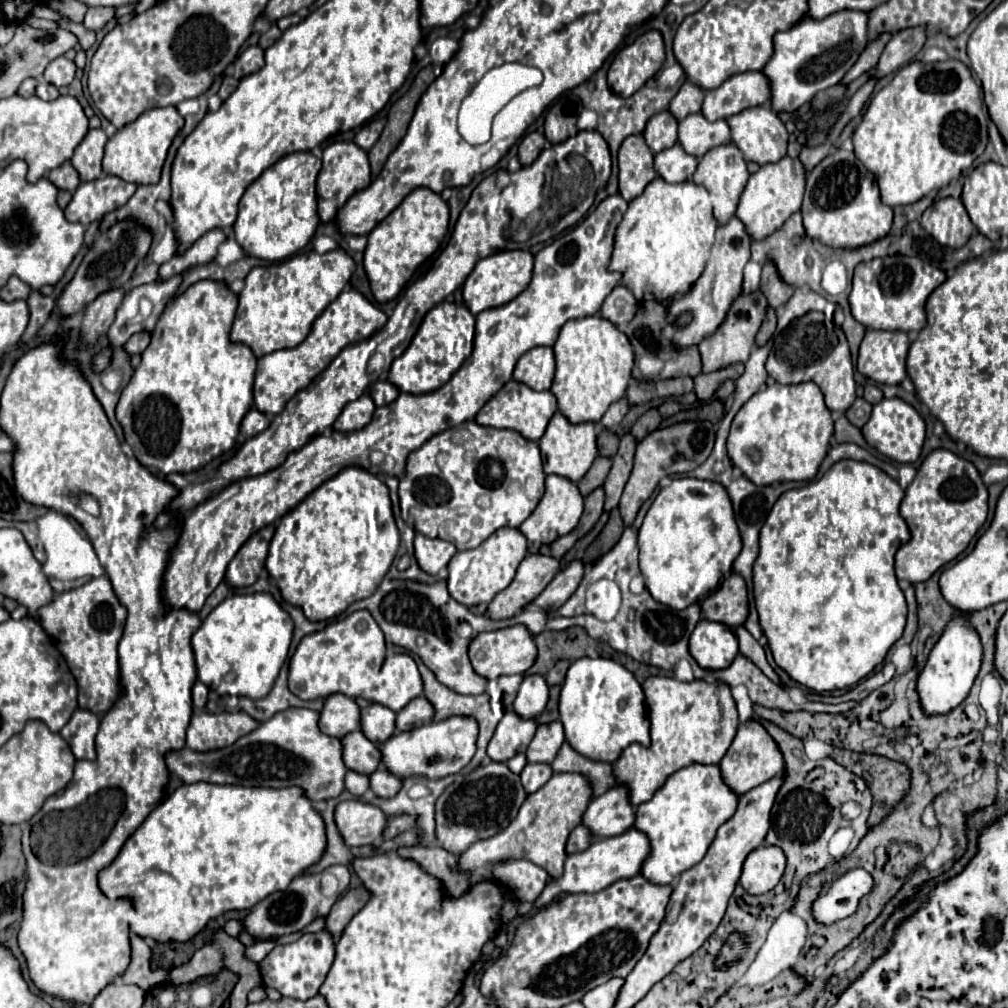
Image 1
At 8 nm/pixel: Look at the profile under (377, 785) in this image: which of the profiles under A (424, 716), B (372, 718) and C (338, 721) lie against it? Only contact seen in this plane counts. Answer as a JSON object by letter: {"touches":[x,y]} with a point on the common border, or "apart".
{"A":"apart","B":"apart","C":"apart"}

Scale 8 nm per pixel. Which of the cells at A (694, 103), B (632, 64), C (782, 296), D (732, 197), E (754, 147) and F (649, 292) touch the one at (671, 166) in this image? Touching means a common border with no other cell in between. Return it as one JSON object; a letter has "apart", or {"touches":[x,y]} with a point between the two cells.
{"A":"apart","B":"apart","C":"apart","D":{"touches":[695,169]},"E":"apart","F":{"touches":[672,182]}}

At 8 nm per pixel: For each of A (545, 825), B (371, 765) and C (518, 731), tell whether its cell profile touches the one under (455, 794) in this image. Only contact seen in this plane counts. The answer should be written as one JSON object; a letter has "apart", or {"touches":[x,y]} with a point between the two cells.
{"A":{"touches":[500,830]},"B":"apart","C":{"touches":[496,761]}}

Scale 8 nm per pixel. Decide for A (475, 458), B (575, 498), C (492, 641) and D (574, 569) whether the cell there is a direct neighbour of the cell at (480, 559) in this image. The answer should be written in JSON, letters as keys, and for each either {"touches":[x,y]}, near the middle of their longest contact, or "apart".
{"A":{"touches":[488,536]},"B":{"touches":[523,534]},"C":"apart","D":"apart"}

